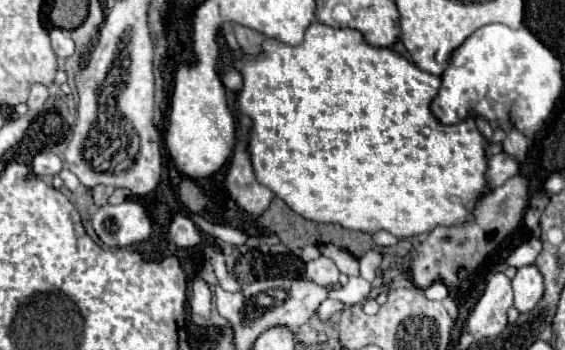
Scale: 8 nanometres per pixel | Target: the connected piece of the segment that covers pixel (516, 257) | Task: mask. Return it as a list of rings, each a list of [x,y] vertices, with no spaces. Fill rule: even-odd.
[[[530,239],[526,241],[524,245],[520,245],[516,251],[510,253],[510,257],[506,259],[508,265],[512,267],[524,267],[524,265],[532,265],[540,253],[542,245],[540,245],[540,239]]]

